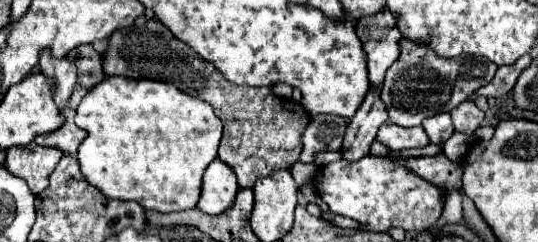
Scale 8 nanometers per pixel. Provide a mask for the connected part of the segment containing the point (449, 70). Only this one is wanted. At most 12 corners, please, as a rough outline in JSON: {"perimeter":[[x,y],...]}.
{"perimeter":[[401,41],[381,99],[401,127],[487,85],[485,57],[445,61]]}

